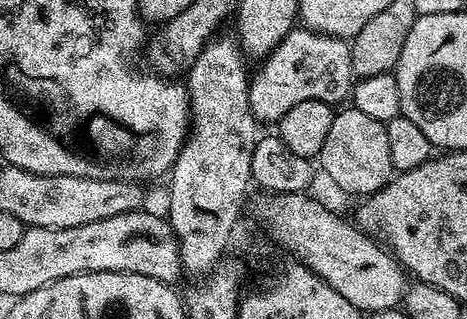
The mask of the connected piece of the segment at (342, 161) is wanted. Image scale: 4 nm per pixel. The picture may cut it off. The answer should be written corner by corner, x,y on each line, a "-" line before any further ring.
342,107
335,112
332,128
328,130
324,147
320,147
316,161
321,172
322,169
326,172
327,179
340,192
351,193
354,199
365,199
380,191
396,173
392,167
385,124
371,119
369,115
364,115
364,111
353,107

